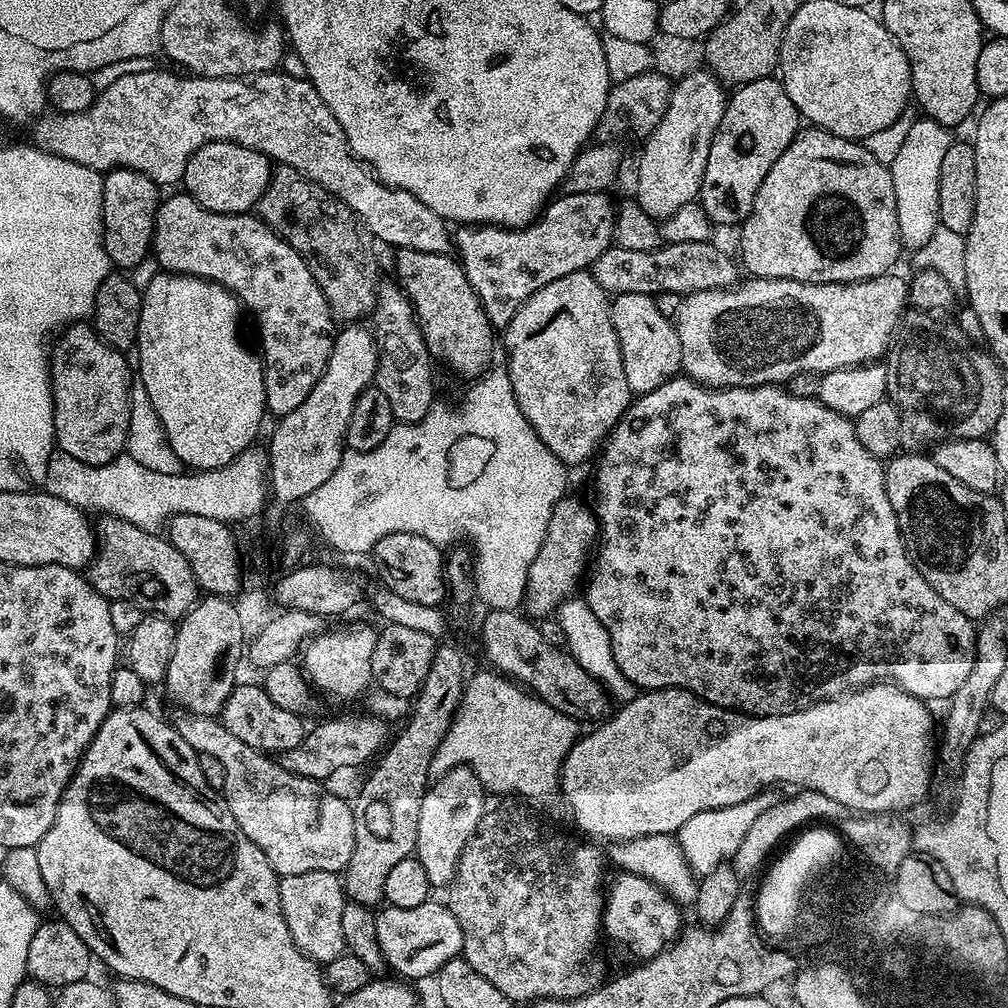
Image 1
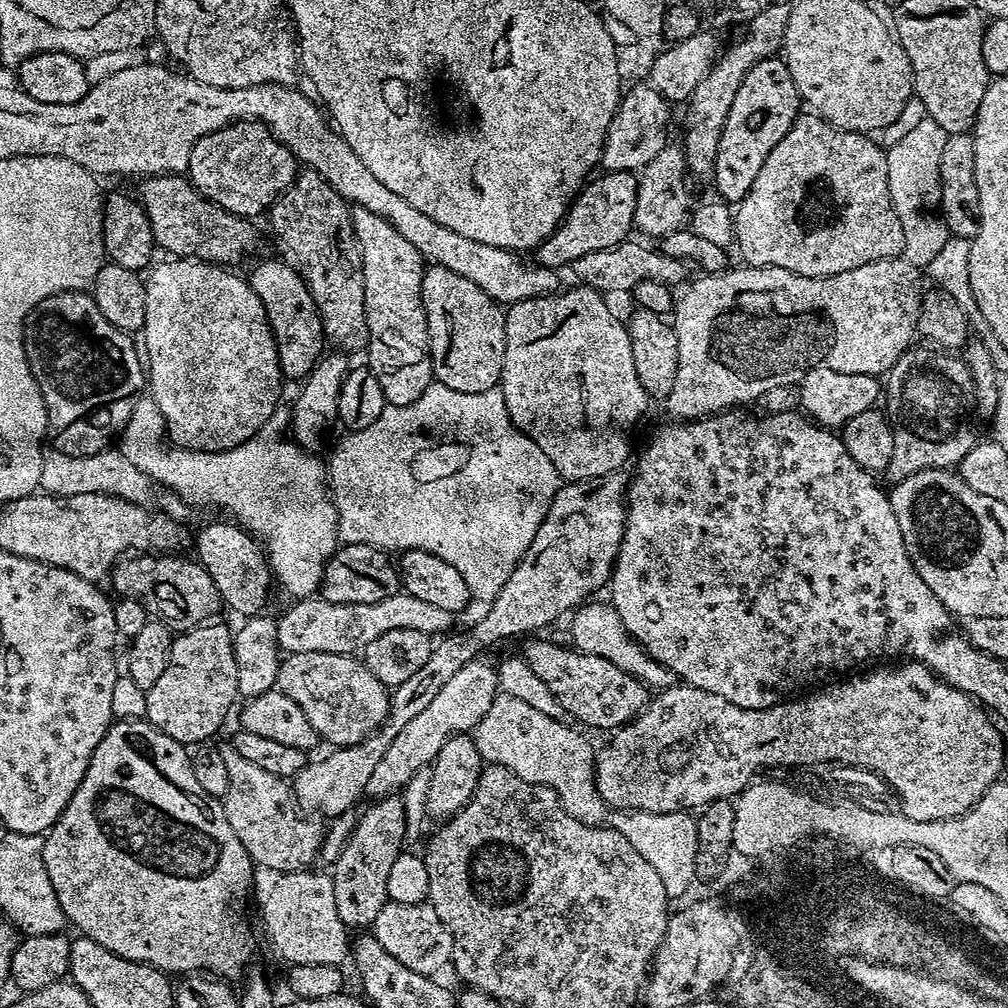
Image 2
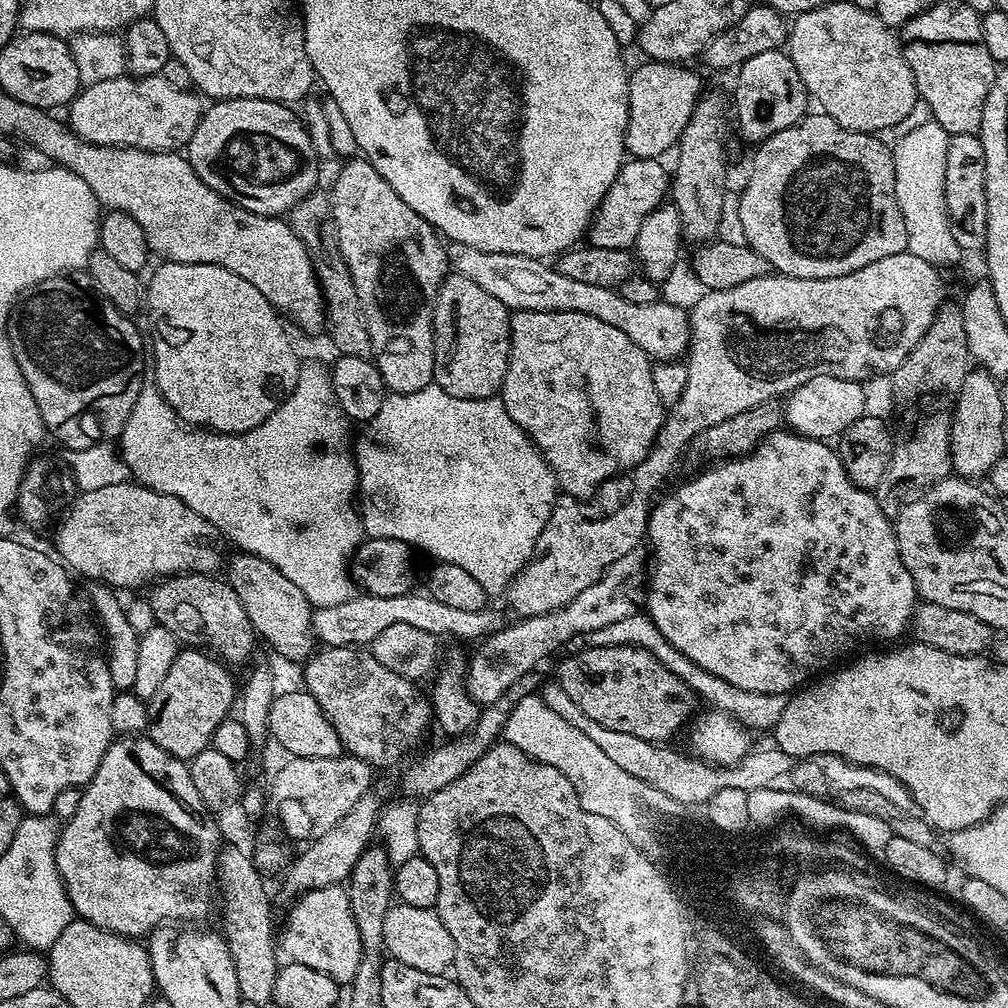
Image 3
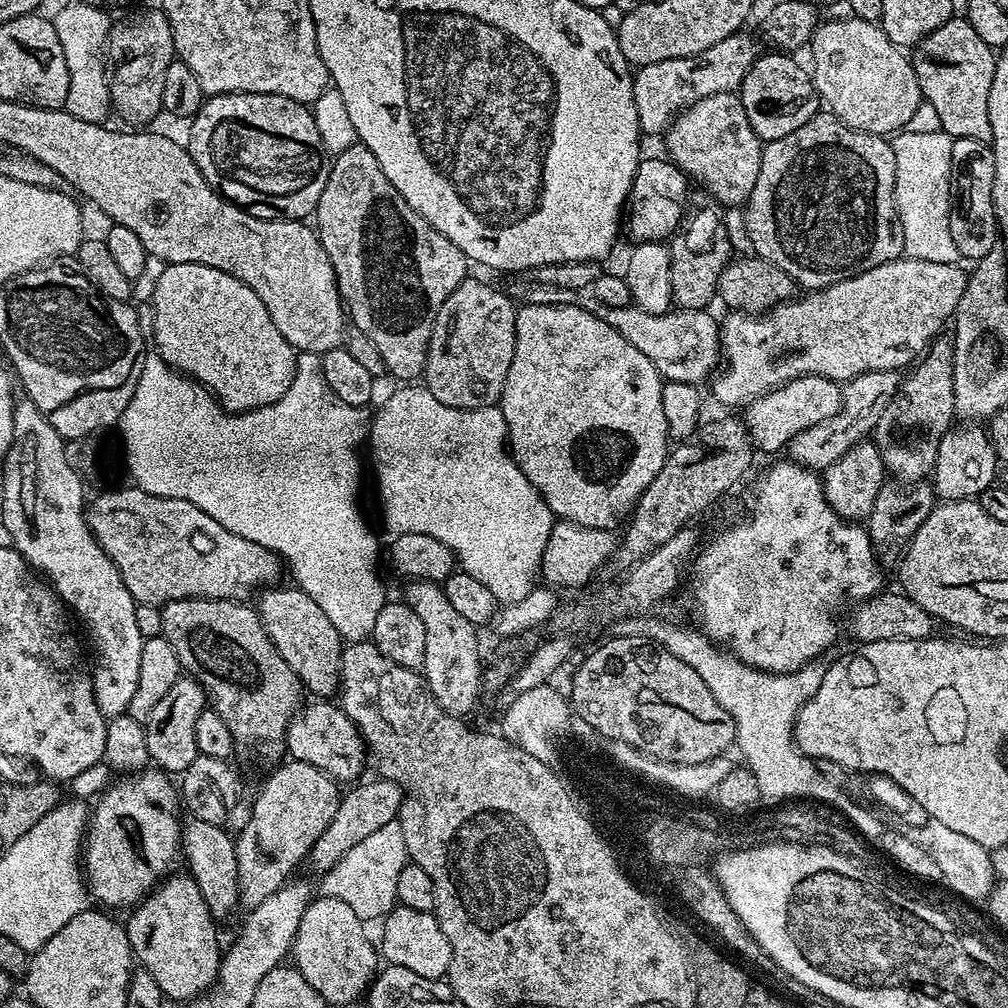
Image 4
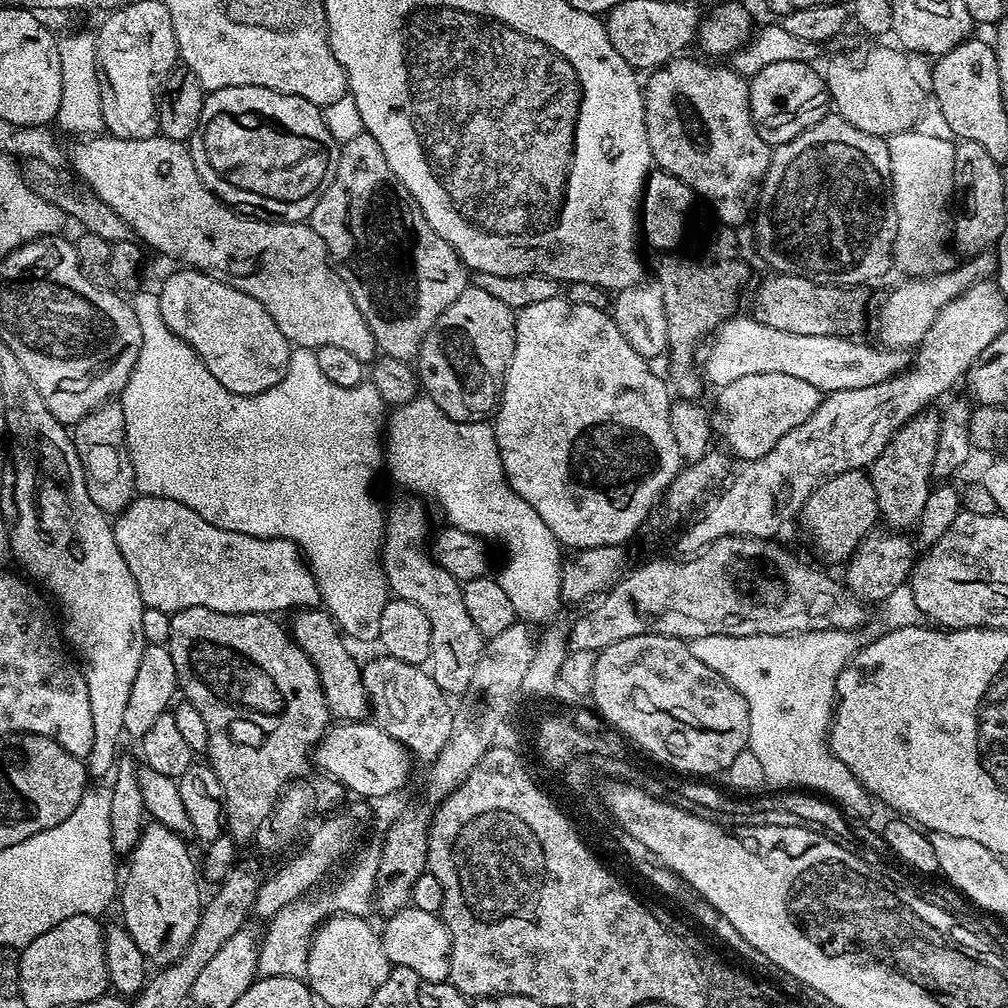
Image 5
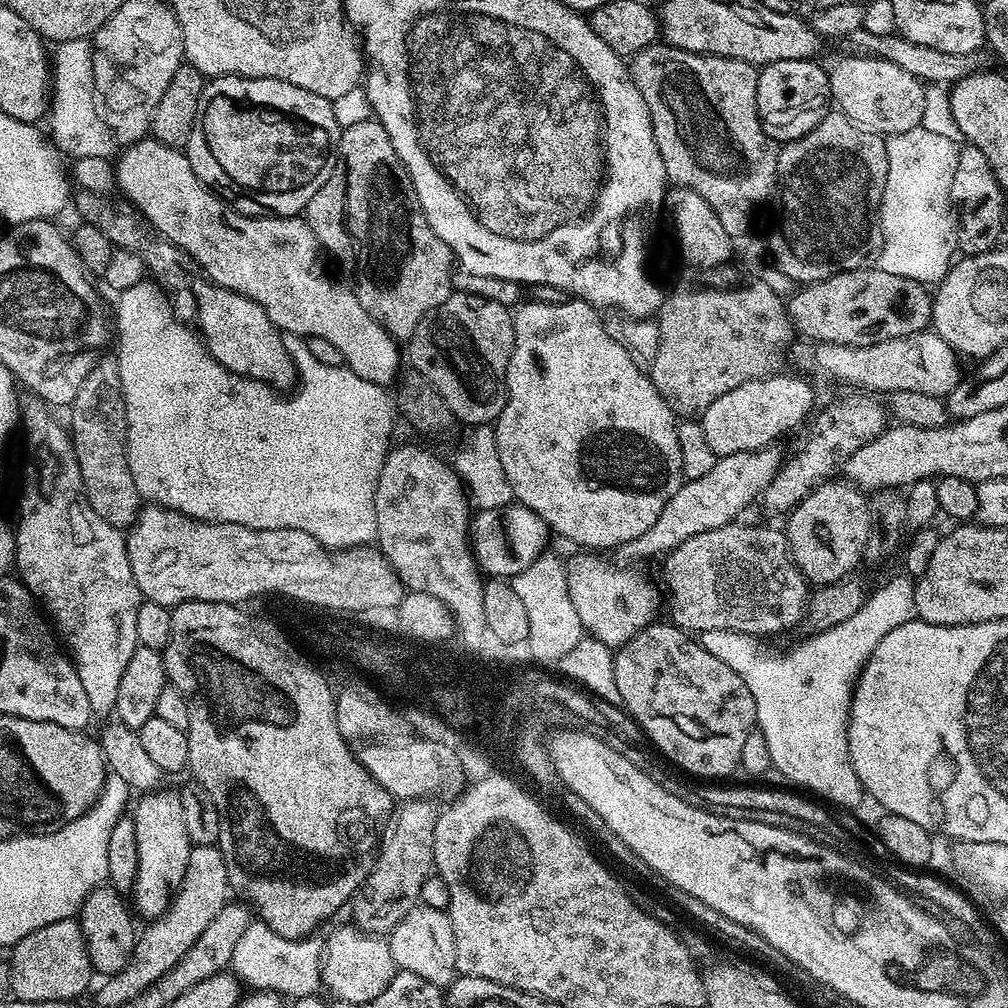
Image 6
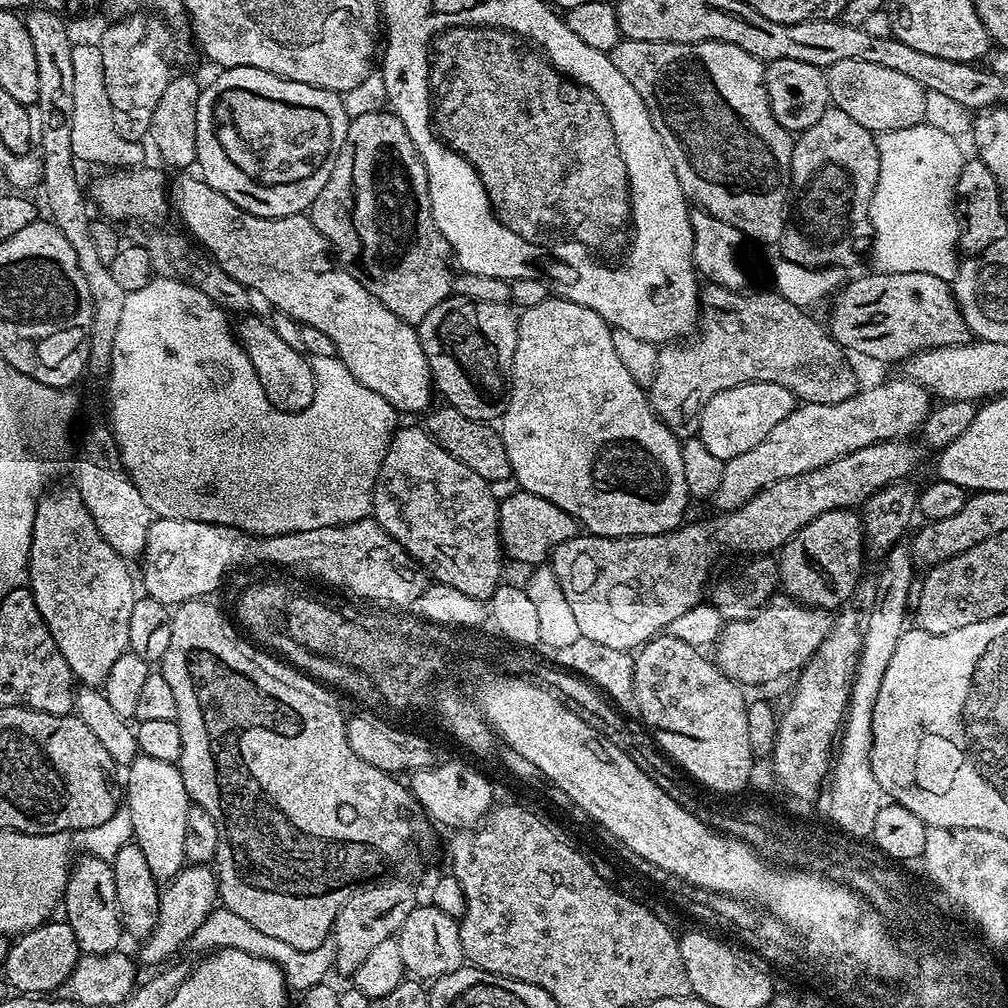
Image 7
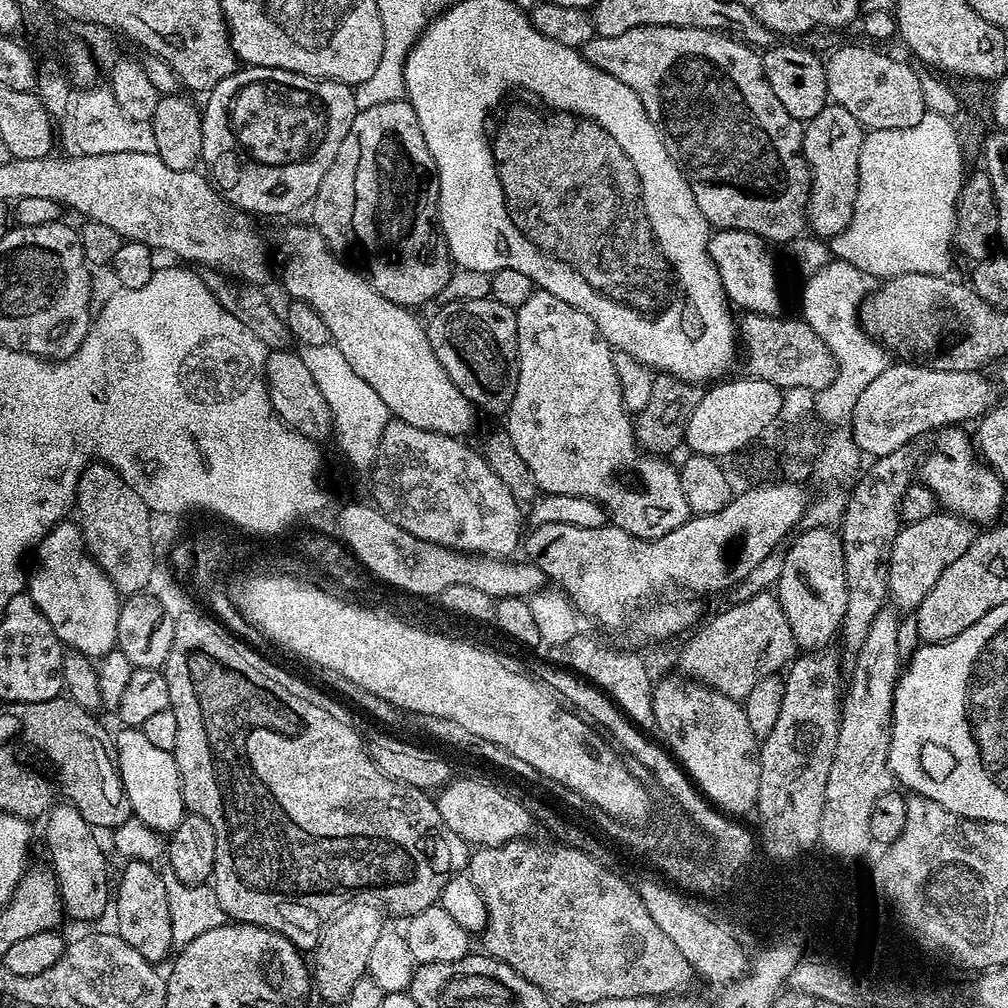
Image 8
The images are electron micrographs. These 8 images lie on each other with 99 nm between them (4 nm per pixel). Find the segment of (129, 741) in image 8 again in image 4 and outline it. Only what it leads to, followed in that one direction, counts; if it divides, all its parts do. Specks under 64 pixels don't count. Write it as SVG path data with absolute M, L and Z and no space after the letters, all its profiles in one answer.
M191 874L184 876L169 875L159 881L140 903L131 909L132 917L126 920L128 941L132 947L133 957L138 961L139 967L146 969L150 978L158 982L169 1001L181 1000L187 1002L203 996L216 982L216 975L220 973L220 958L222 944L216 941L217 921L212 919L210 910L206 906L206 898L198 890Z

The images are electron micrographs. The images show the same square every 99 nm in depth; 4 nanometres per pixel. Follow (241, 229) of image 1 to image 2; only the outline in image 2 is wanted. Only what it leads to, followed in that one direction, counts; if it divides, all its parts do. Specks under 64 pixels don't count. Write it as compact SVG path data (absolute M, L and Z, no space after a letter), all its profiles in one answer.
M283 258L264 260L252 268L250 283L254 294L262 302L266 310L268 324L272 327L272 337L276 339L276 349L280 359L280 370L297 382L303 381L311 374L312 368L321 360L326 341L318 310L314 306L314 298L299 272Z

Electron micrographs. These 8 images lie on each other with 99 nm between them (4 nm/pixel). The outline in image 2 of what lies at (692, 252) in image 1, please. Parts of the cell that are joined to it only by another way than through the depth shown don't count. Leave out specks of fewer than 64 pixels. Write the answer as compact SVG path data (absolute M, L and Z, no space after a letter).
M629 238L623 244L613 248L594 250L591 254L582 254L582 258L578 258L571 264L570 272L573 272L580 279L577 281L583 287L592 288L601 294L609 294L608 292L628 294L631 293L634 286L638 286L638 282L643 280L677 286L676 284L681 283L680 285L683 285L689 279L688 271L690 268L685 261L670 258L655 247L647 248L644 244L635 244L634 240Z

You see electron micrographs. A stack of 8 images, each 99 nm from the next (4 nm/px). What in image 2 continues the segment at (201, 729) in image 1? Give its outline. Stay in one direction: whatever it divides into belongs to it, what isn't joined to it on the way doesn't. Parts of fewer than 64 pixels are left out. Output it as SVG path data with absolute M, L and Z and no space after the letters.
M225 747L223 754L230 774L230 786L222 798L224 816L230 818L230 830L238 834L240 845L246 846L251 863L261 864L275 874L305 871L319 854L324 836L314 821L300 820L302 808L293 785L254 766L254 762L242 758L236 748Z

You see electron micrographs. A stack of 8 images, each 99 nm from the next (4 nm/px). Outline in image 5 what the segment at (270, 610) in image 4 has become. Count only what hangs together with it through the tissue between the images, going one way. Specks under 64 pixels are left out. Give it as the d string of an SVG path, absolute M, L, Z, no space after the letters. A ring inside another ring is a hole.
M319 607L297 611L290 624L290 635L300 649L308 656L308 660L315 666L320 674L320 684L328 699L328 707L336 712L341 721L368 720L370 712L364 708L364 699L368 697L366 689L360 692L361 665L352 657L352 652L347 648L345 637L340 631L339 624L332 619L327 611ZM305 611L305 612L304 612ZM320 611L320 612L319 612Z

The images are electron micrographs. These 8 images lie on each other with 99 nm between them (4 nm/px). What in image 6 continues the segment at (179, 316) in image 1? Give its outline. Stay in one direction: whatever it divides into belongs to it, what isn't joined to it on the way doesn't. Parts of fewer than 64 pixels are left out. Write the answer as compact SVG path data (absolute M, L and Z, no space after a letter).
M211 282L203 283L196 288L196 316L200 319L198 332L214 359L222 362L226 370L239 376L248 376L252 380L261 380L273 390L284 390L280 388L288 388L292 383L293 387L298 380L297 361L294 356L292 360L287 346L284 345L285 337L274 326L274 322L270 322L266 310L262 310L262 306L258 306L258 302L251 300L249 296L243 296L229 288L220 288Z

